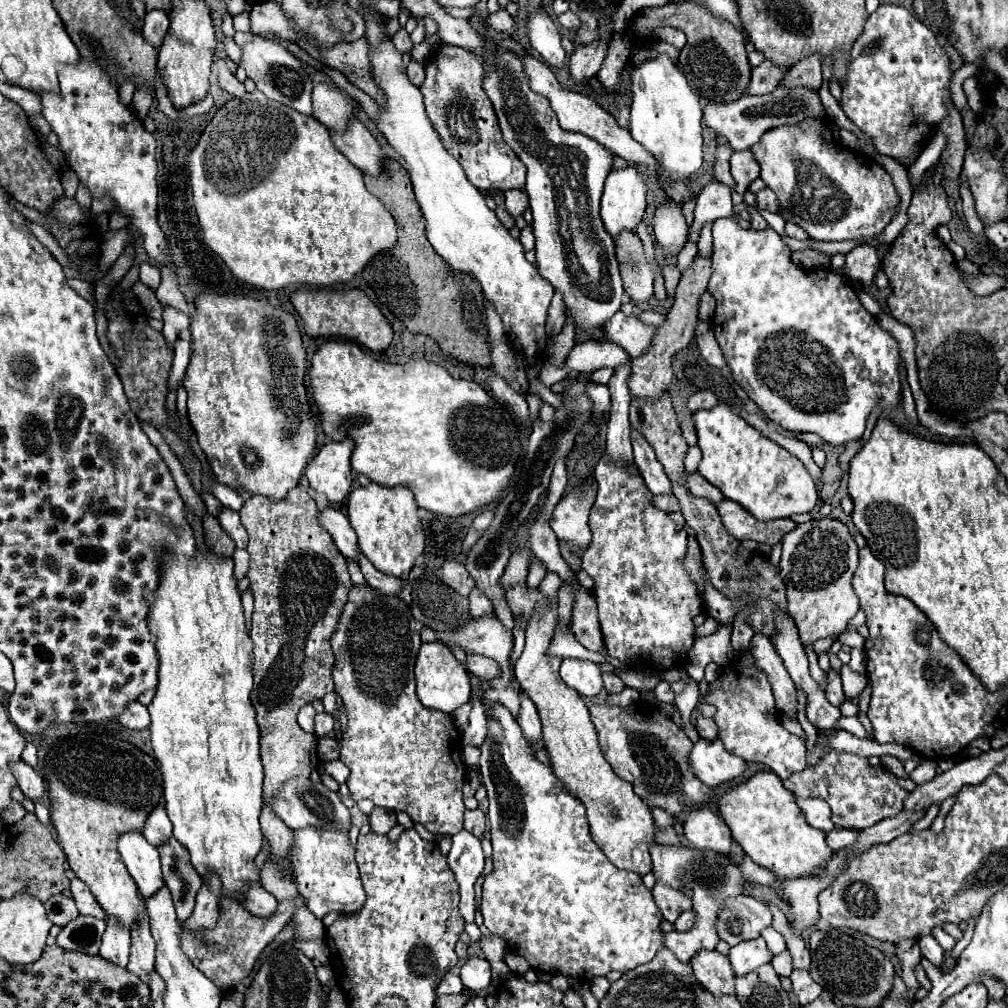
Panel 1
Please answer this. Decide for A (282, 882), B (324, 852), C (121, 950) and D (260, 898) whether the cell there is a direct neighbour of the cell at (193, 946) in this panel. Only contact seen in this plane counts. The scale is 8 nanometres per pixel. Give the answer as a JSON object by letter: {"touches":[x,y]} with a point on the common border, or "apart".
{"A":{"touches":[288,899]},"B":{"touches":[303,897]},"C":"apart","D":{"touches":[258,916]}}

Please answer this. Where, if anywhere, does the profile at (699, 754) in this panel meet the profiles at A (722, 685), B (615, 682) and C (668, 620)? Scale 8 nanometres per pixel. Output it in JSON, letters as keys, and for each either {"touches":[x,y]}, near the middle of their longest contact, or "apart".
{"A":{"touches":[732,752]},"B":"apart","C":"apart"}

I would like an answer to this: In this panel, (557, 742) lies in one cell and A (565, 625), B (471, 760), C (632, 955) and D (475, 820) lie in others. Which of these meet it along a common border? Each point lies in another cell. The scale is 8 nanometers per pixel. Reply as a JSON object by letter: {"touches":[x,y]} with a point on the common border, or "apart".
{"A":{"touches":[555,625]},"B":"apart","C":{"touches":[588,825]},"D":"apart"}

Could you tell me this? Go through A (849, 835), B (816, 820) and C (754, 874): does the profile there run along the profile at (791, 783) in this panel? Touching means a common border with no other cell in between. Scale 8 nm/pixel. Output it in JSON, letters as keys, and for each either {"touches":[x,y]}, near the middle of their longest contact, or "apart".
{"A":{"touches":[851,827]},"B":{"touches":[823,800]},"C":"apart"}

